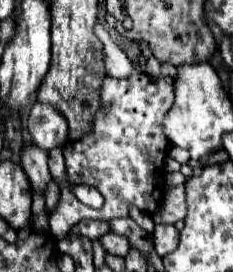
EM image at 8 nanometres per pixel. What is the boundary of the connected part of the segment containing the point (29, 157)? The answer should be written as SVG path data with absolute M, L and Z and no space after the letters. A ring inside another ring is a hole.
M34 145L22 149L22 167L32 183L32 189L40 195L46 193L48 183L52 181L52 175L48 171L48 153L44 149L38 149Z

